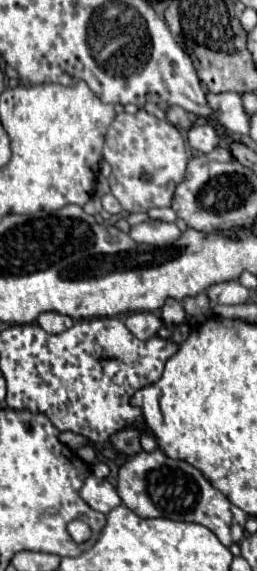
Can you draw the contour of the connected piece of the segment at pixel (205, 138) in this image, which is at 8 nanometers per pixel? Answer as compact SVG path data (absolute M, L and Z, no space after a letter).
M210 124L194 126L188 130L188 144L198 152L212 152L220 142L220 136L216 134L216 128Z

